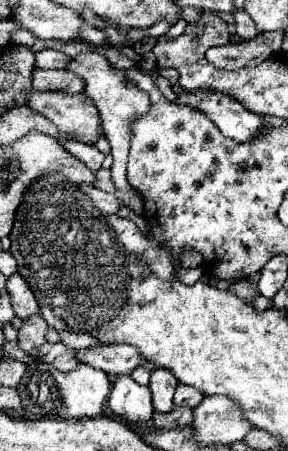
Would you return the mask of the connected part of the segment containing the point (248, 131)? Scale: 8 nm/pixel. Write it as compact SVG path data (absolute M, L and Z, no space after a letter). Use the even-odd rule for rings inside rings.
M195 90L195 92L181 92L177 94L179 104L197 108L203 112L227 138L237 142L245 142L257 134L257 130L265 130L261 116L249 112L227 94L219 94L213 90Z

